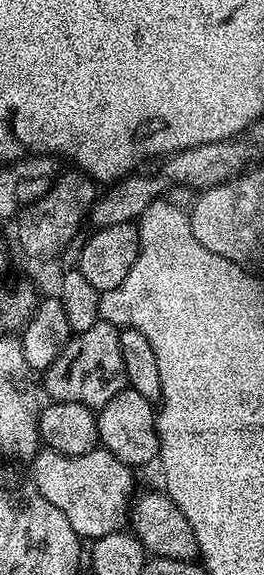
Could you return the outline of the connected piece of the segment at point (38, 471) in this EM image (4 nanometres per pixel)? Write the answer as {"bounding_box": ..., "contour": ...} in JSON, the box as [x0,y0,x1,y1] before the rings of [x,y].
{"bounding_box":[28,449,136,541],"contour":[[[42,449],[34,455],[30,464],[32,465],[28,475],[36,489],[40,489],[44,498],[52,501],[52,505],[56,505],[56,509],[60,509],[60,513],[68,517],[68,525],[72,525],[72,529],[83,540],[93,541],[113,531],[123,530],[127,526],[128,512],[136,495],[135,472],[126,463],[121,463],[111,451],[95,449],[83,455],[65,455],[59,451]]]}

